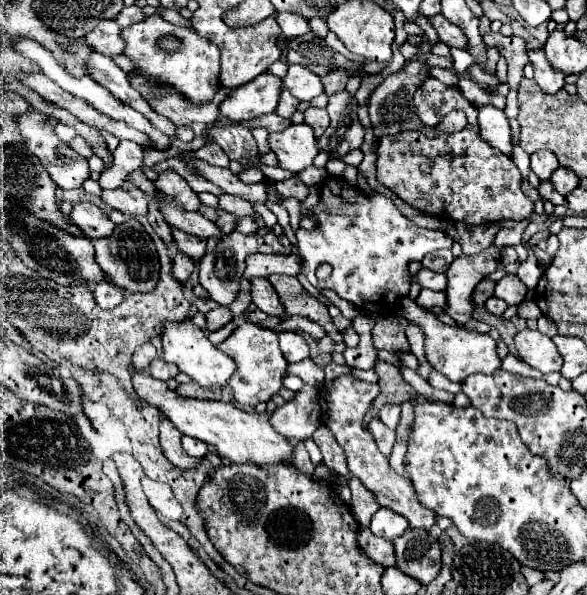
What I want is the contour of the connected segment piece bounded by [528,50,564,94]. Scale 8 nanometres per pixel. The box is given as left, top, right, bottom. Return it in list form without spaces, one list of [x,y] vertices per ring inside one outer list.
[[[528,50],[528,58],[530,58],[530,64],[534,66],[534,80],[544,92],[554,94],[560,88],[564,88],[564,74],[556,72],[556,68],[548,64],[544,50]]]

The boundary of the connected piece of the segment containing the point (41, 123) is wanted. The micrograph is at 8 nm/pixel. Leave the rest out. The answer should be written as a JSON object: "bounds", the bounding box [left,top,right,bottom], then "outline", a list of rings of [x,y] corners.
{"bounds":[18,110,90,190],"outline":[[[30,110],[26,114],[20,116],[18,120],[18,128],[26,140],[26,146],[28,146],[28,152],[32,152],[34,156],[40,158],[40,162],[44,164],[44,168],[48,170],[50,178],[64,190],[72,190],[72,188],[82,188],[84,180],[90,178],[90,168],[88,168],[88,160],[80,154],[76,154],[66,142],[62,142],[56,132],[54,132],[54,126],[50,126],[46,122],[46,114],[40,114],[36,110]]]}

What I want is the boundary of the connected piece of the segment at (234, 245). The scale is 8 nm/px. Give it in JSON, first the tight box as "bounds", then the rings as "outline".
{"bounds":[198,232,264,306],"outline":[[[232,232],[224,238],[218,240],[216,248],[206,252],[204,258],[200,258],[198,268],[200,268],[200,284],[206,288],[206,292],[210,294],[210,298],[222,306],[230,306],[232,300],[236,298],[238,292],[238,284],[240,278],[244,274],[244,258],[250,252],[256,252],[258,246],[264,244],[264,238],[260,234],[240,234],[240,232]]]}

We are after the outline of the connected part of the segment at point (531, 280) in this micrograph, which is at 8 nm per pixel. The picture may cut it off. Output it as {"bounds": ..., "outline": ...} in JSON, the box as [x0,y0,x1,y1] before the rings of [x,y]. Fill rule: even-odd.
{"bounds":[516,252,543,289],"outline":[[[529,252],[526,261],[517,266],[516,274],[522,282],[524,282],[527,288],[534,289],[543,274],[538,263],[539,262],[535,254],[533,252]]]}

